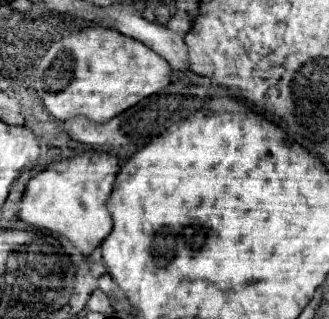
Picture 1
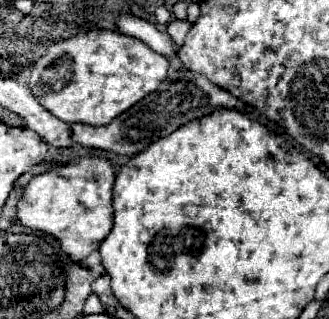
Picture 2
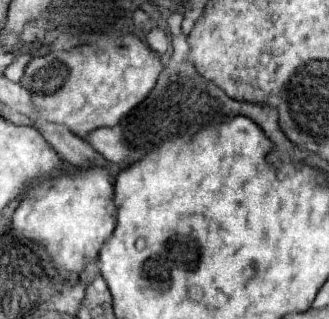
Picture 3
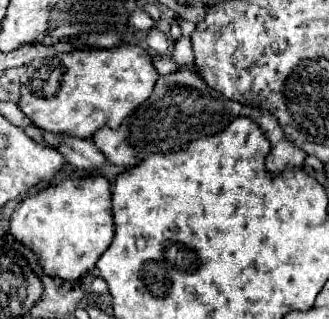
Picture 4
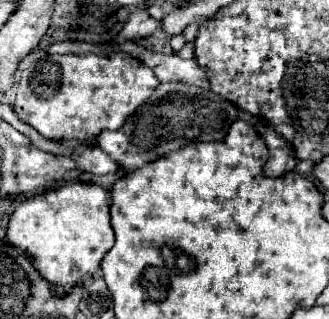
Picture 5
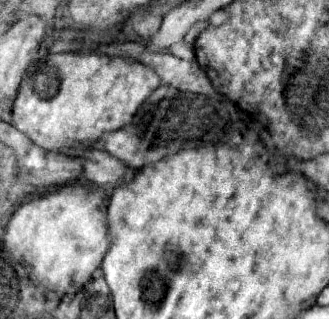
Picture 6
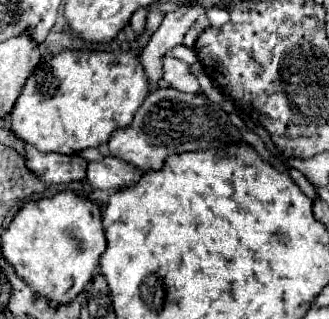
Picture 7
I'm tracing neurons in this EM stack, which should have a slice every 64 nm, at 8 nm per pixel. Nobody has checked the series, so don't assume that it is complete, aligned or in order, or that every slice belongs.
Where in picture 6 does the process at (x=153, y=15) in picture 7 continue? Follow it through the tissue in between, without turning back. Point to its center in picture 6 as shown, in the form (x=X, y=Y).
(x=146, y=26)

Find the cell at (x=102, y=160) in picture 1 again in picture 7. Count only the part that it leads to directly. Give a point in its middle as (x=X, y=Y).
(x=55, y=243)

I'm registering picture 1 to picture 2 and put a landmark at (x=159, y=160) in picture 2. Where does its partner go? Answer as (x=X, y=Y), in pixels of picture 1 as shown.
(x=159, y=160)

